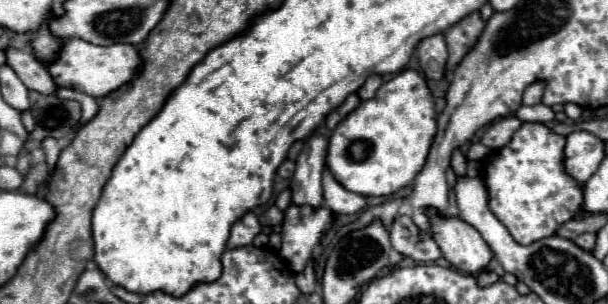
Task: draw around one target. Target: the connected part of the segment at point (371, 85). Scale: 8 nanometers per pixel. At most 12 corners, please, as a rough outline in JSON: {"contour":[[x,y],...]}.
{"contour":[[371,75],[357,91],[359,99],[375,97],[381,77]]}

